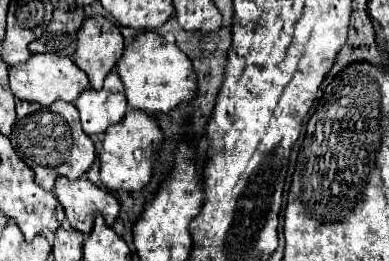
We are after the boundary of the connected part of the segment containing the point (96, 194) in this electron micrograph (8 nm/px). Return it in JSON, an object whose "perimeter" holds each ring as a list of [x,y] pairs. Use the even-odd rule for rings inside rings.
{"perimeter":[[[59,177],[53,193],[63,205],[69,225],[81,233],[91,231],[97,215],[103,215],[105,223],[113,227],[121,211],[117,197],[105,189],[99,189],[89,179],[71,181],[67,177]]]}

